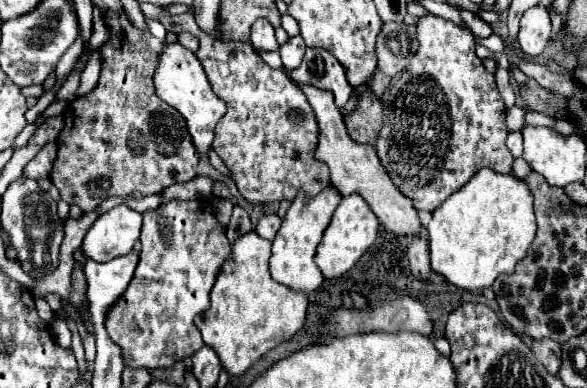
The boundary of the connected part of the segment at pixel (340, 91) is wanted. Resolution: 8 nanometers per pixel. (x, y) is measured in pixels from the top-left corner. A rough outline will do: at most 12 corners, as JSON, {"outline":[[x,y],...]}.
{"outline":[[307,49],[289,77],[333,91],[343,107],[355,91],[325,49]]}

